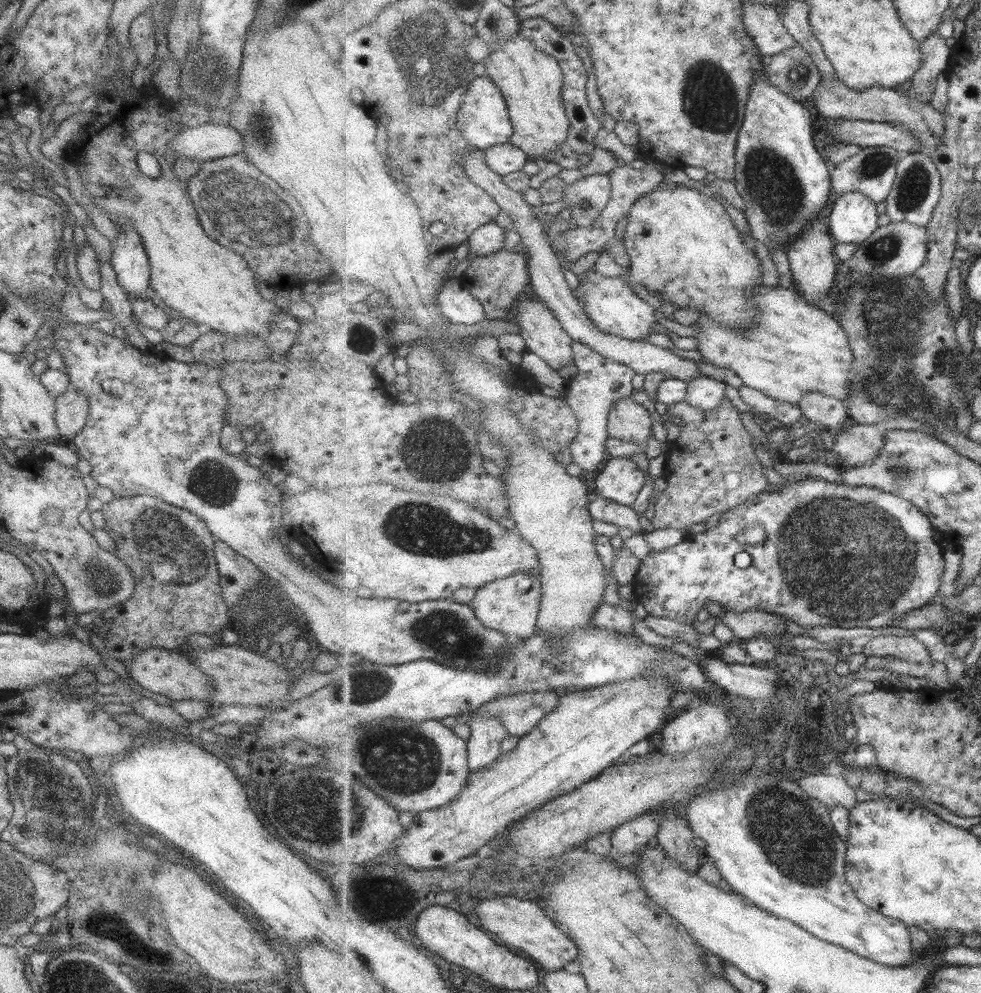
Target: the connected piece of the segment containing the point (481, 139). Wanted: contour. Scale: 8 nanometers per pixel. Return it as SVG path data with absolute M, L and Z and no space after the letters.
M487 76L477 77L475 82L470 84L470 89L464 96L464 102L458 112L458 127L461 134L465 136L473 148L482 151L495 146L510 142L514 133L514 126L501 89Z

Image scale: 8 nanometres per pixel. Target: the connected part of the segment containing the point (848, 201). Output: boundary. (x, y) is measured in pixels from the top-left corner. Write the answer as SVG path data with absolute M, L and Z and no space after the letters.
M851 192L851 194L843 194L843 196L838 197L826 220L830 228L830 234L837 243L861 244L880 227L877 226L877 220L879 220L877 204L865 194L859 192Z

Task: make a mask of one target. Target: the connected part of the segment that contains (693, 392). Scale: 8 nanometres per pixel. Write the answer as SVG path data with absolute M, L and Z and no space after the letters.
M706 375L694 378L691 382L688 382L688 386L685 403L695 409L701 409L705 412L717 410L726 398L725 383Z

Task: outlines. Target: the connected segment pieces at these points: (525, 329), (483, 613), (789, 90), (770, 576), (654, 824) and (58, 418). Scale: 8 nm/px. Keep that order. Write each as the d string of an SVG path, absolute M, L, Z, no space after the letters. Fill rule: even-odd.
M532 291L527 301L521 302L521 307L516 315L516 325L519 326L519 333L526 340L526 348L528 351L537 355L541 361L544 361L550 368L559 370L563 366L567 366L571 360L574 360L572 336L563 328L560 320L556 317L544 301L535 296Z
M518 573L505 579L495 579L476 591L470 602L483 626L504 632L511 640L535 636L542 605L542 579L529 573Z
M801 44L769 58L766 76L781 92L804 103L812 100L822 80L822 72Z
M807 478L801 481L789 483L781 488L769 488L755 495L742 504L739 508L728 510L723 516L721 524L709 532L691 536L689 540L677 546L671 546L664 551L652 551L642 560L639 572L633 582L634 599L645 606L648 615L664 616L683 624L693 624L697 620L697 614L709 604L717 602L721 608L728 608L733 612L745 612L746 610L763 610L788 618L805 628L810 626L840 626L853 628L861 626L867 628L879 628L892 626L894 618L907 614L912 610L923 608L925 605L933 606L937 603L937 592L941 586L941 576L945 572L945 558L943 558L943 545L933 540L932 520L911 501L885 492L882 488L851 486L843 482L828 482L821 478ZM731 524L739 524L741 535L756 524L762 524L767 532L766 543L751 545L747 539L740 537L736 542L731 542ZM747 552L751 558L751 564L746 569L738 569L735 566L735 554Z
M657 814L637 815L614 830L612 833L613 846L629 857L629 853L635 853L647 844L656 841L659 829L660 821Z
M71 386L55 399L53 419L60 441L69 443L77 432L81 431L85 426L87 412L89 412L87 399Z

